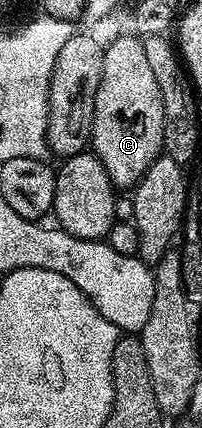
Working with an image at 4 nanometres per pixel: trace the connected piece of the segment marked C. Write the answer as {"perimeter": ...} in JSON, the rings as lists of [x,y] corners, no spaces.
{"perimeter":[[[137,34],[122,35],[109,44],[105,44],[102,56],[104,69],[100,77],[100,89],[96,89],[94,102],[94,124],[90,134],[89,146],[97,155],[108,177],[115,188],[133,189],[144,177],[148,165],[163,154],[162,138],[164,137],[164,101],[160,97],[160,85],[156,85],[156,77],[148,65],[148,57],[144,54],[144,42]]]}

